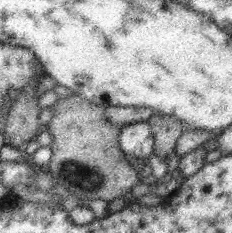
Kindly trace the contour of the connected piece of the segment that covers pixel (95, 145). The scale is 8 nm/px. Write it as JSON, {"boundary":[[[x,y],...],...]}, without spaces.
{"boundary":[[[77,94],[57,98],[51,104],[51,119],[46,124],[51,141],[48,144],[51,158],[44,168],[61,184],[67,193],[73,194],[82,203],[99,198],[108,203],[114,198],[127,198],[140,177],[125,160],[118,145],[119,128],[107,122],[105,108],[91,104]]]}

